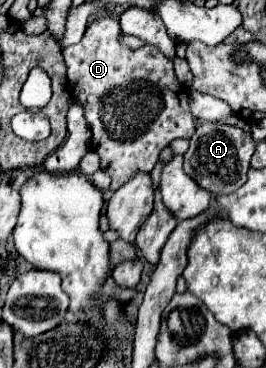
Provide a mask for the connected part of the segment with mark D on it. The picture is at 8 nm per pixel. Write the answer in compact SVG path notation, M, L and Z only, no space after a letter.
M102 16L86 28L84 38L78 44L62 50L68 68L66 74L70 92L84 102L84 116L92 128L92 144L96 144L94 150L100 156L102 170L112 176L112 190L118 190L136 172L152 172L162 148L176 138L190 138L194 134L188 92L186 86L174 76L172 60L150 44L132 50L120 42L120 36L122 32L118 20L112 16Z

